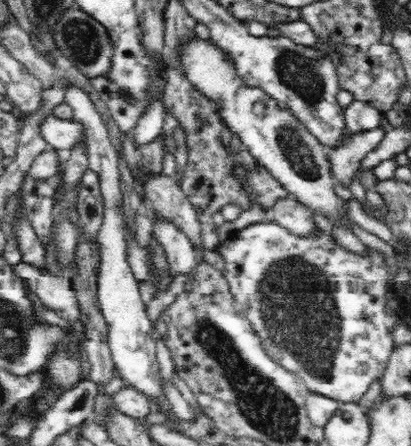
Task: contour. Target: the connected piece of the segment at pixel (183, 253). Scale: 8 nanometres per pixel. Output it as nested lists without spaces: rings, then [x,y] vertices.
[[[165,216],[153,222],[155,240],[165,249],[171,273],[188,275],[191,279],[200,258],[195,258],[195,249],[189,238]]]

